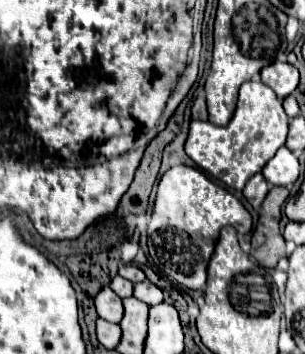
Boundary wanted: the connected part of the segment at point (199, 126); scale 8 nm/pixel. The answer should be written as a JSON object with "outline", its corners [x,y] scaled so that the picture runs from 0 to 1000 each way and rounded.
{"outline":[[[820,223],[787,246],[780,302],[748,353],[695,353],[682,342],[630,342],[616,393],[610,393],[610,438],[682,494],[728,511],[754,534],[800,534],[807,511],[859,483],[859,472],[885,455],[885,438],[931,410],[944,376],[944,325],[925,308],[925,285],[905,263],[872,246],[852,223]]]}

